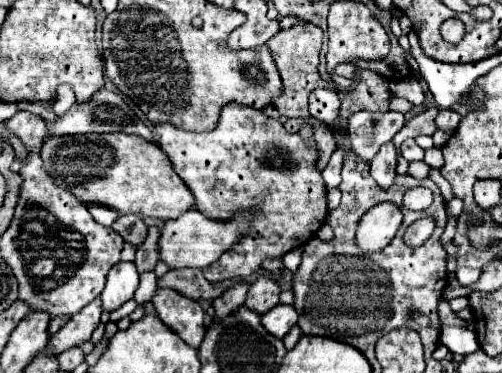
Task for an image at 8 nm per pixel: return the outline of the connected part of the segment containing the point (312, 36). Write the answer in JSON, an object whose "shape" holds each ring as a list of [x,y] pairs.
{"shape":[[[299,22],[287,30],[279,30],[267,46],[273,50],[273,58],[277,62],[281,80],[283,80],[283,94],[273,98],[273,106],[277,112],[285,118],[303,118],[309,120],[309,108],[307,108],[307,96],[313,88],[325,88],[327,82],[319,76],[317,64],[319,64],[319,52],[321,52],[321,28],[309,22]]]}

